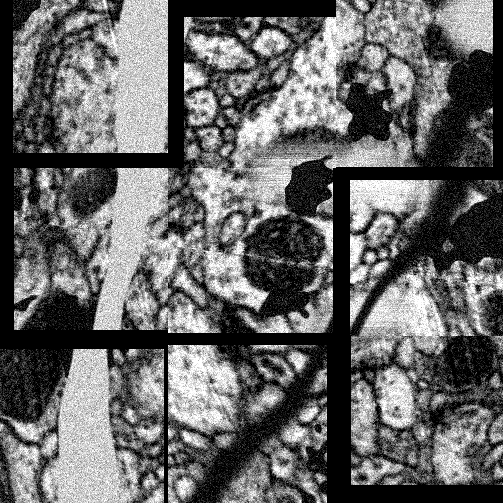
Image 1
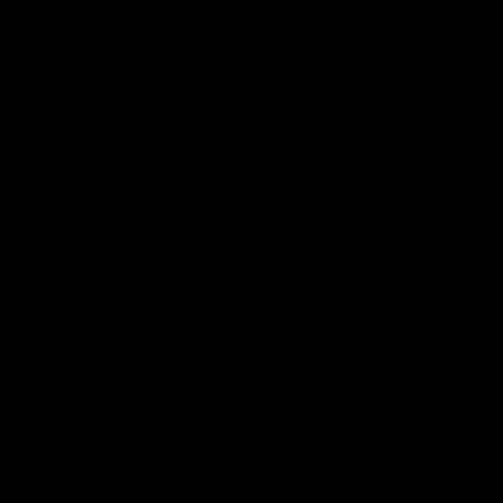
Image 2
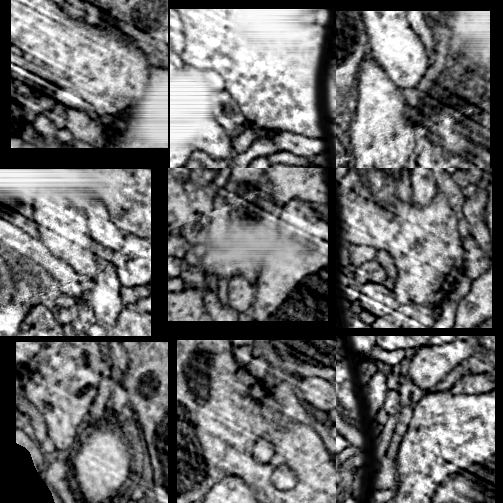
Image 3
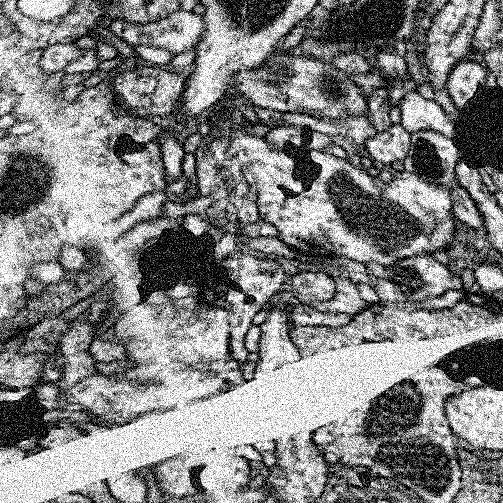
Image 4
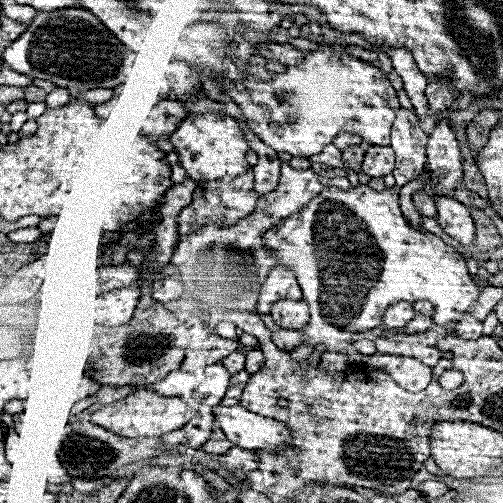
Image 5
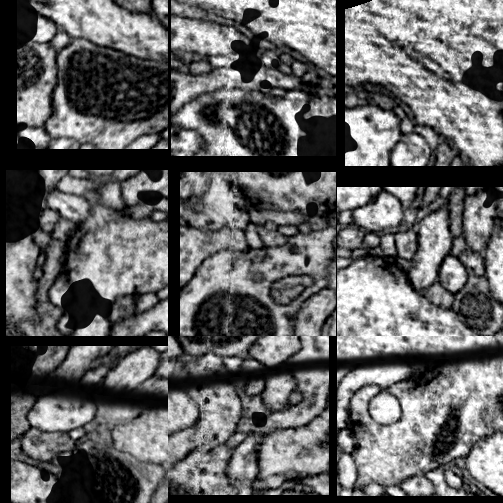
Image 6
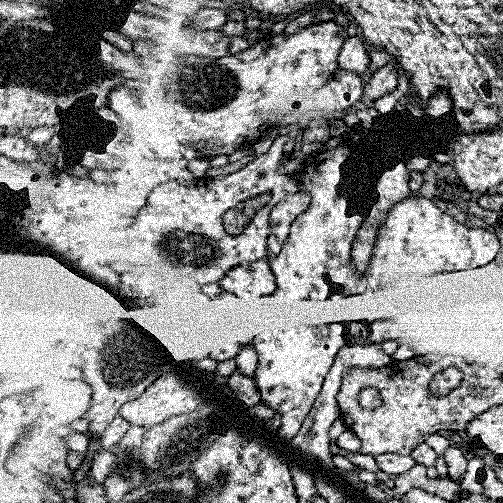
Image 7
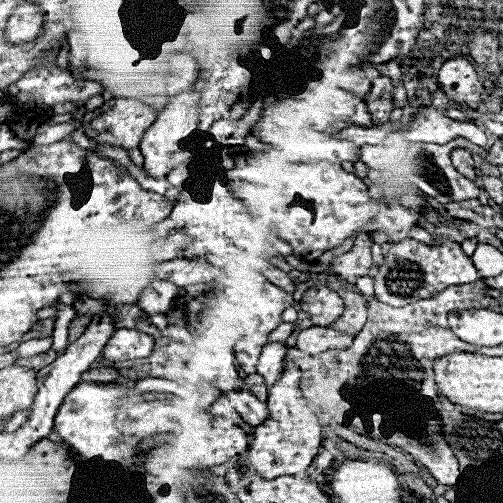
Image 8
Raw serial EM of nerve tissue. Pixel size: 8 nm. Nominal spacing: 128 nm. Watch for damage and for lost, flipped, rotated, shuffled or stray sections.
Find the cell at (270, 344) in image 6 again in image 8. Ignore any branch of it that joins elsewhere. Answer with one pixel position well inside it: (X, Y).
(322, 305)

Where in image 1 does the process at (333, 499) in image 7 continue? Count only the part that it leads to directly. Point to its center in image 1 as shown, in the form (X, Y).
(414, 18)

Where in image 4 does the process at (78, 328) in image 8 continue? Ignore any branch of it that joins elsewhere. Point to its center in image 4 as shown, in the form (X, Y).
(80, 365)

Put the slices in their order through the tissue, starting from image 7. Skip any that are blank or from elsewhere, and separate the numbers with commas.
7, 6, 1, 5, 3, 4, 8

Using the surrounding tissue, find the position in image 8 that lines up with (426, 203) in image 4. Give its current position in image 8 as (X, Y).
(421, 202)

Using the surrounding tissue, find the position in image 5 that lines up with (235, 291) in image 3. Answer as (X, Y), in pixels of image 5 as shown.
(290, 321)

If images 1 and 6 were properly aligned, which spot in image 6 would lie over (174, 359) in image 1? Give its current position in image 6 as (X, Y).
(127, 235)

